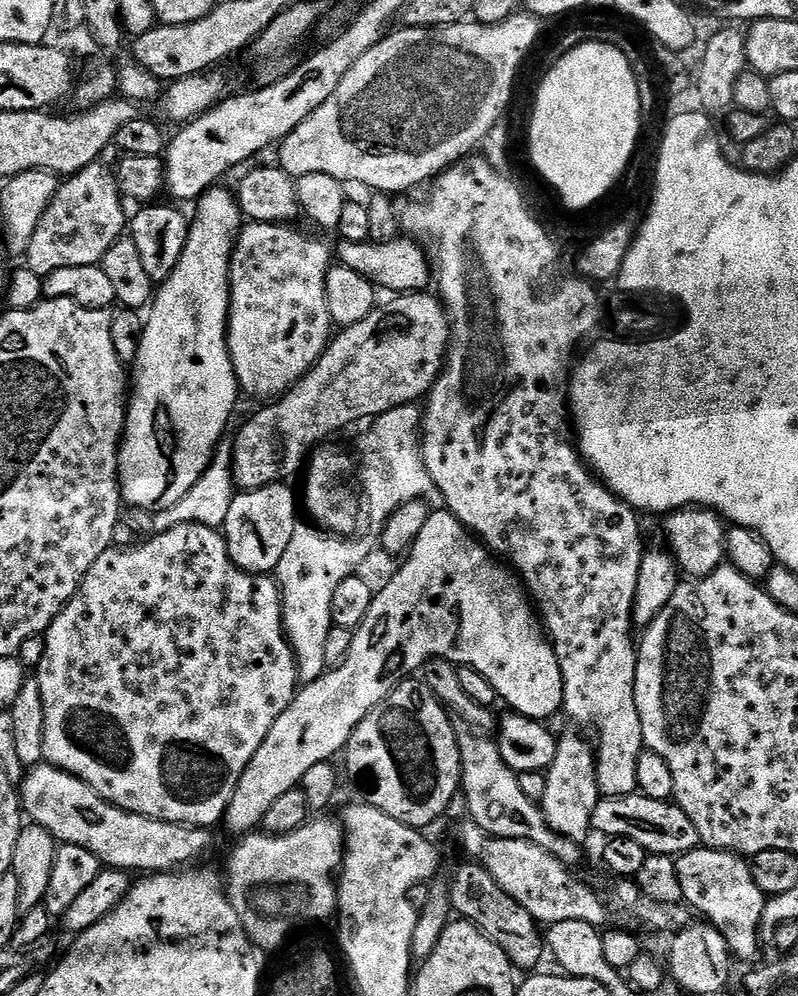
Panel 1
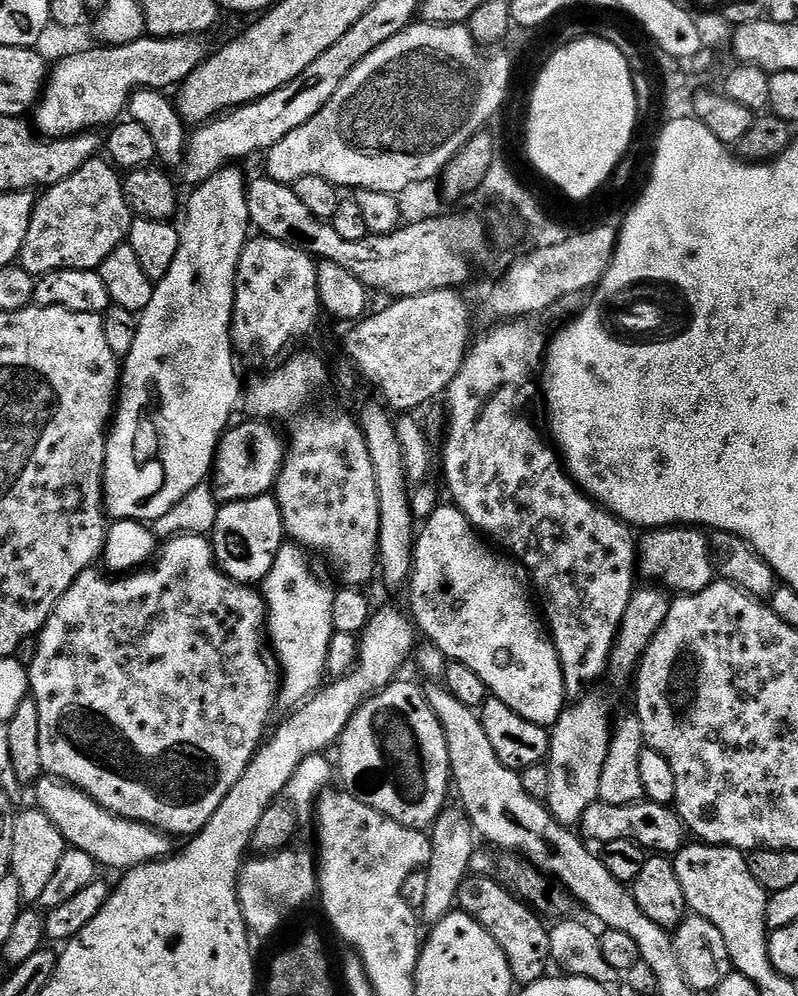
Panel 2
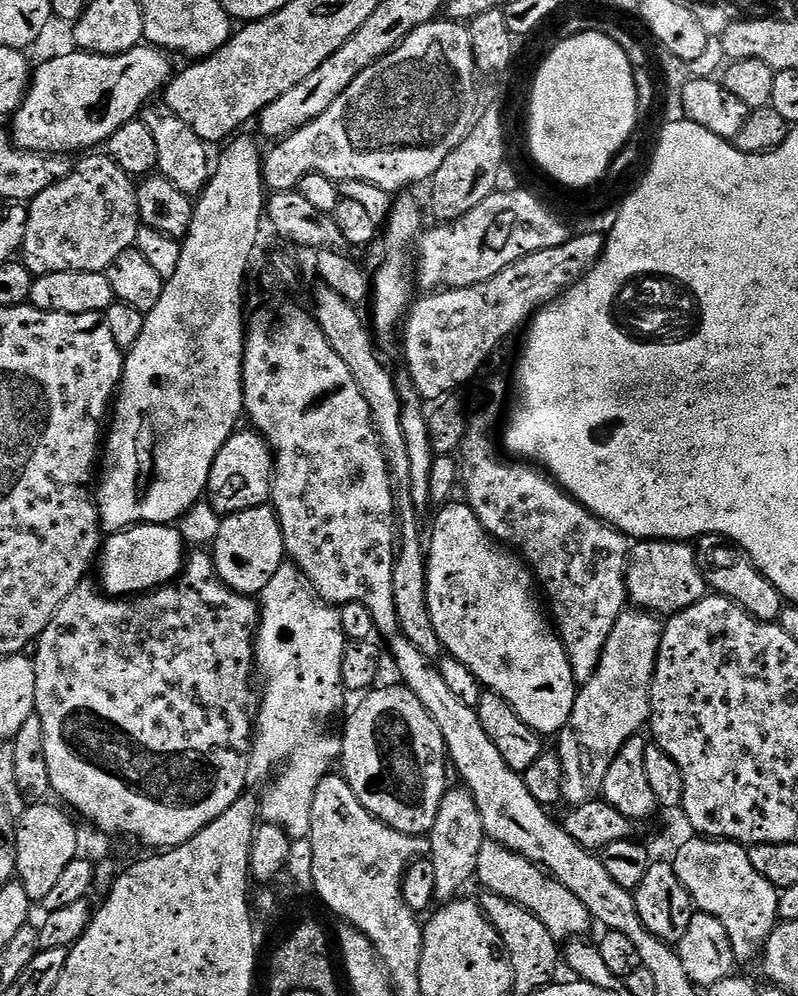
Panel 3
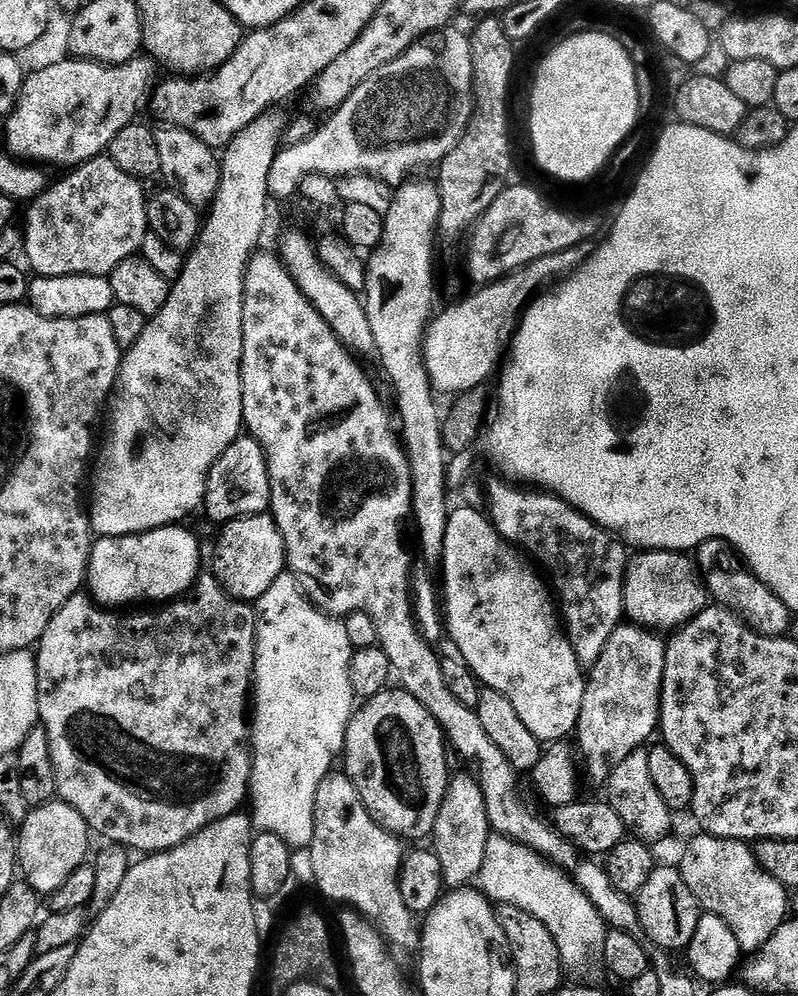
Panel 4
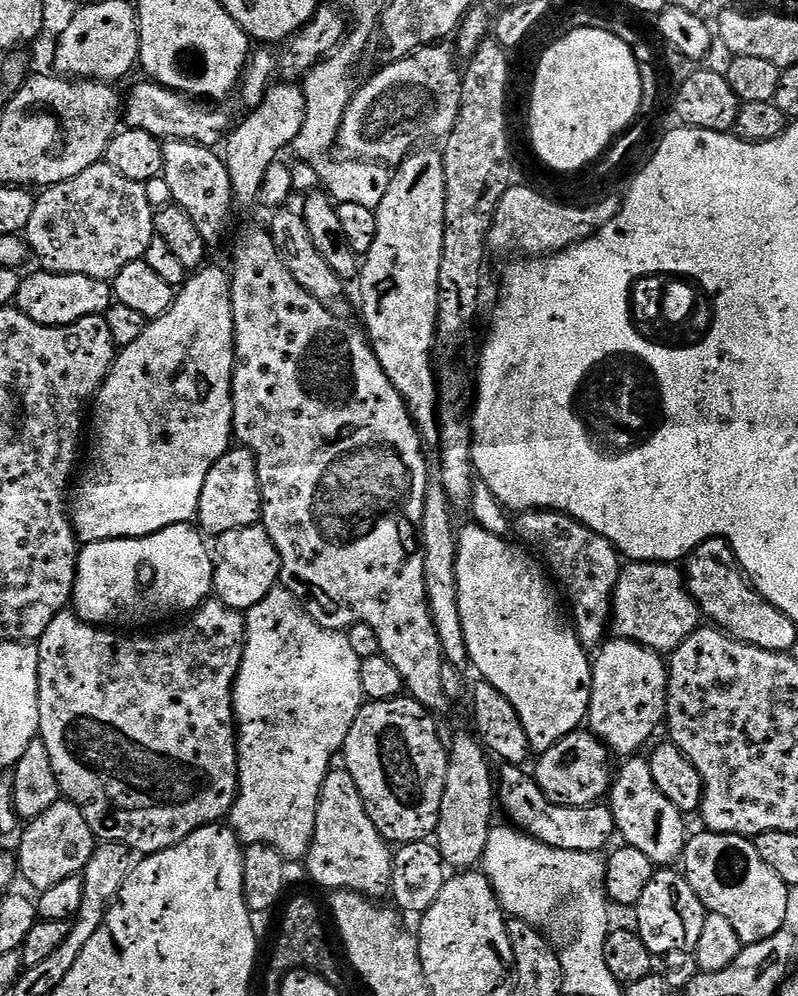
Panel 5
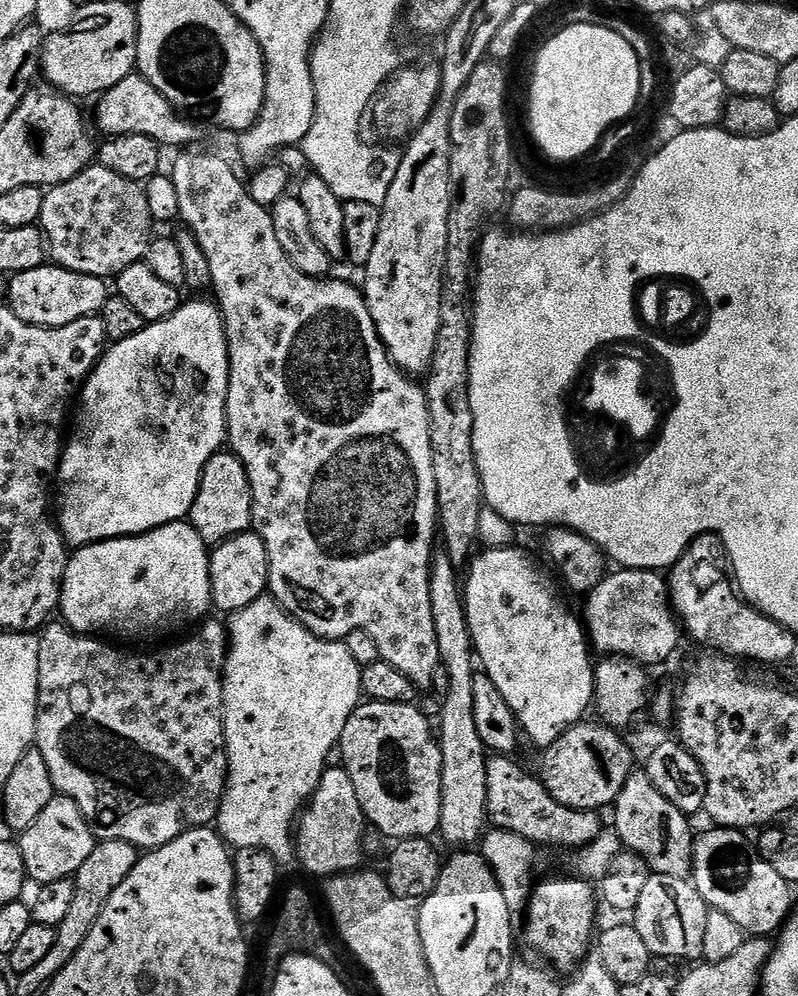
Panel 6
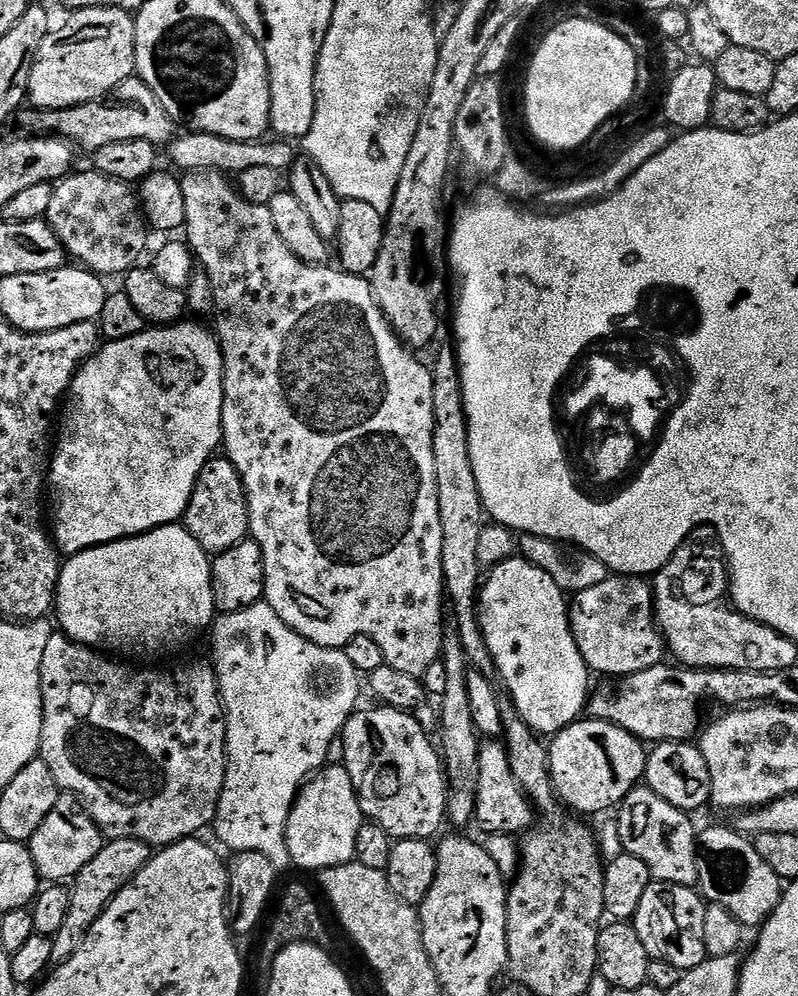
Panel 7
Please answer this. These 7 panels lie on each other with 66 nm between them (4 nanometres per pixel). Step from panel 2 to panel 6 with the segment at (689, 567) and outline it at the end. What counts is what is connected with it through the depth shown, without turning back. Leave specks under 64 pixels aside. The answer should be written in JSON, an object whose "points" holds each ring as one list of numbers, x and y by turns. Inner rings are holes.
{"points":[[637,568,612,571,586,598,586,635,591,647,597,653,604,652,600,654,605,657,635,660,645,666,666,663,679,650,680,636,682,640,682,628,672,610,667,579,659,571]]}

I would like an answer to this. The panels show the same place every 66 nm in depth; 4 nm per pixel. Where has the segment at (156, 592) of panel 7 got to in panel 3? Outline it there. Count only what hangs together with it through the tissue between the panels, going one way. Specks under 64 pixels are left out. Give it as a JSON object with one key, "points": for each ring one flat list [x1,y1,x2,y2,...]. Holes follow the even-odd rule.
{"points":[[137,524,135,528,113,532,103,541,98,553,99,583,103,591,112,598,139,596,145,592,155,592,157,588,172,583,183,572,185,563,186,545,180,536,179,527,167,524]]}

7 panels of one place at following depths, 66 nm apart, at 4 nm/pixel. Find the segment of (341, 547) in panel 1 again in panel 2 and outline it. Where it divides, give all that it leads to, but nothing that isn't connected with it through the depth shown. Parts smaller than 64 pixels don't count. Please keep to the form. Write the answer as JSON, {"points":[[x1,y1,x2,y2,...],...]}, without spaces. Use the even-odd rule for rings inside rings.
{"points":[[285,542,274,560,273,568,262,581,262,595,268,605,266,636,282,677,279,699,291,706,304,704,321,690,328,671,327,655,330,654,331,638,336,632,336,592,326,581,320,580,312,559,314,556,309,549,301,548,295,542]]}

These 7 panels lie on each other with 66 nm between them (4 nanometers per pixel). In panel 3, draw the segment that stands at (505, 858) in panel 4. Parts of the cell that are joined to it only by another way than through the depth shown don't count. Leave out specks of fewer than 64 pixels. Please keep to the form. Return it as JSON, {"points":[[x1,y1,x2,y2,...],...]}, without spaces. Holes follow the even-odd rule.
{"points":[[485,839,478,854,475,879,485,887,484,890,508,898,515,904,530,910,538,918,550,936,557,942,568,942,586,936,594,921,584,904,570,890,558,883,539,865,525,856,502,846,496,840]]}

